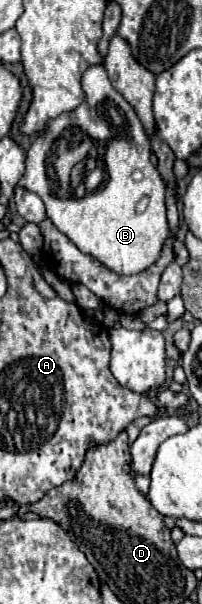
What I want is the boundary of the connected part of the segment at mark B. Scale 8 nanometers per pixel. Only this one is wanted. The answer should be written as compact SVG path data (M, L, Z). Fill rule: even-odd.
M104 66L88 68L82 76L82 88L86 92L86 100L76 110L64 112L58 118L50 120L46 134L36 136L36 140L32 142L26 156L26 170L24 176L18 180L18 186L24 186L28 192L34 192L42 198L48 218L80 248L80 252L96 258L102 266L116 274L138 274L160 258L160 252L170 236L164 204L166 186L158 170L150 164L150 140L136 112L124 100L124 96L112 88ZM80 162L86 166L86 178L80 178L80 182L72 182L72 168ZM90 172L94 172L96 176L88 178ZM144 198L144 210L136 210Z

